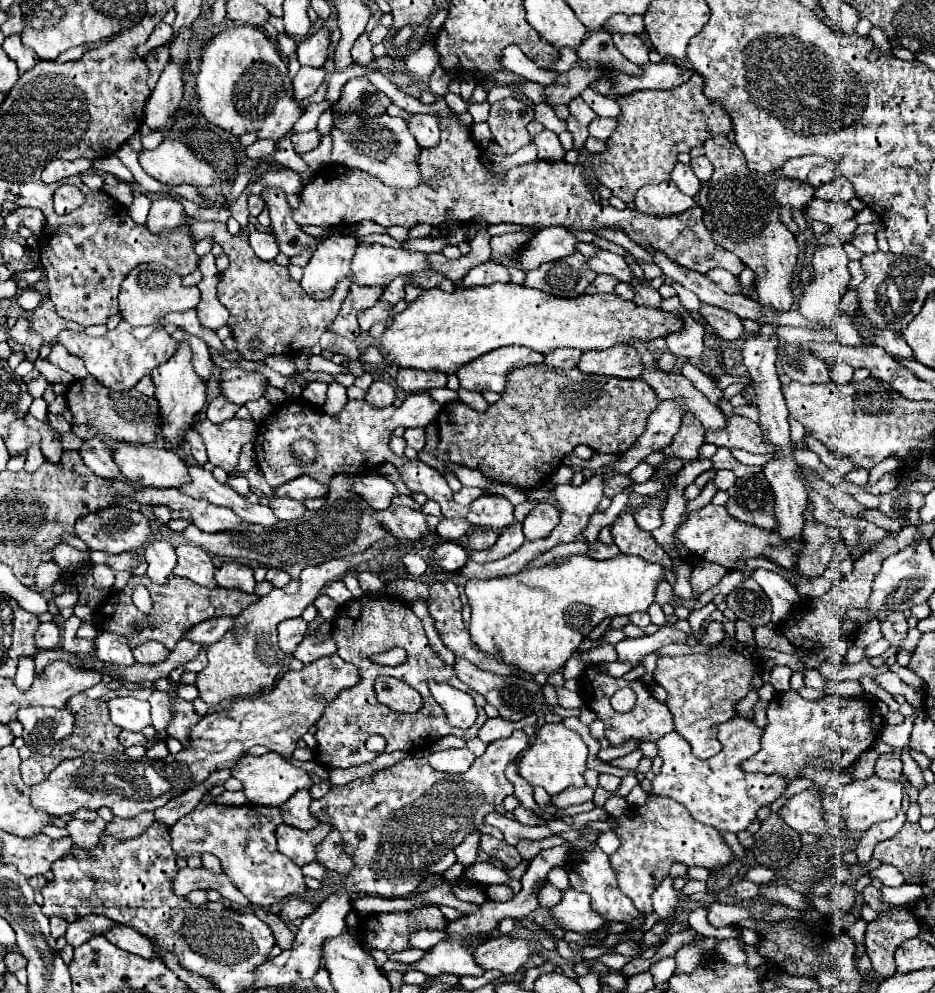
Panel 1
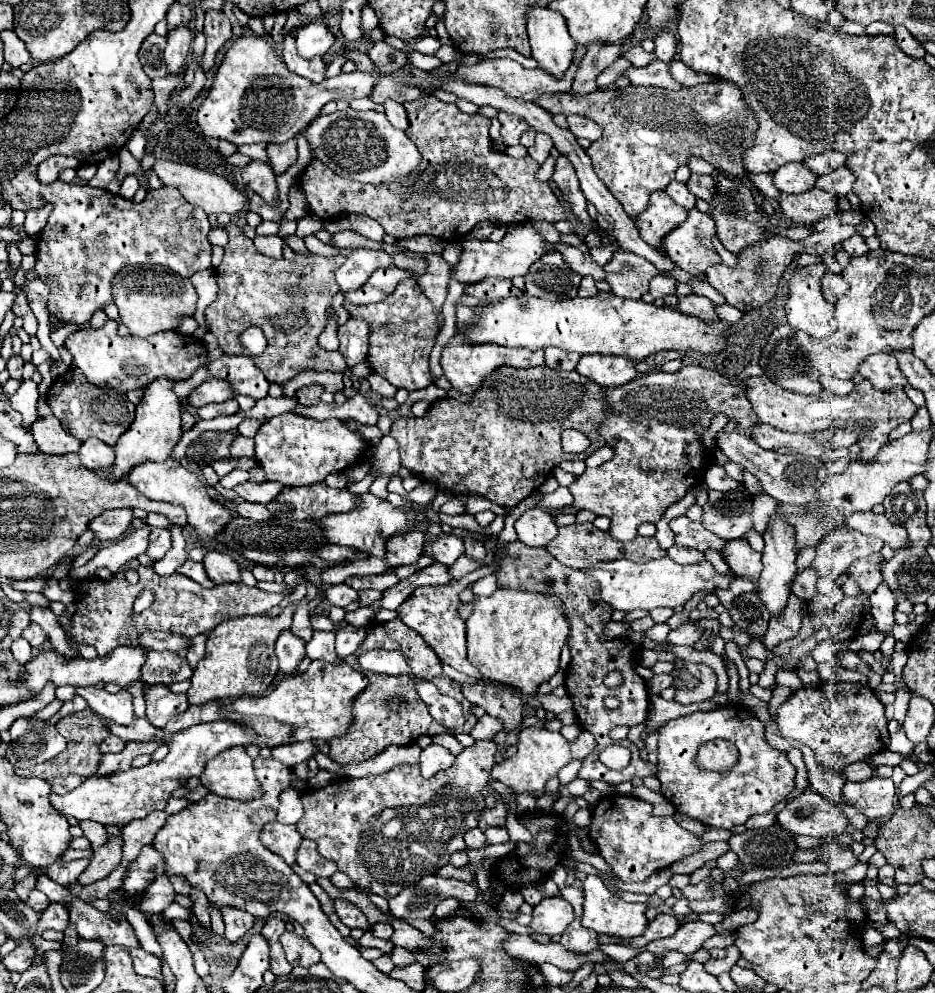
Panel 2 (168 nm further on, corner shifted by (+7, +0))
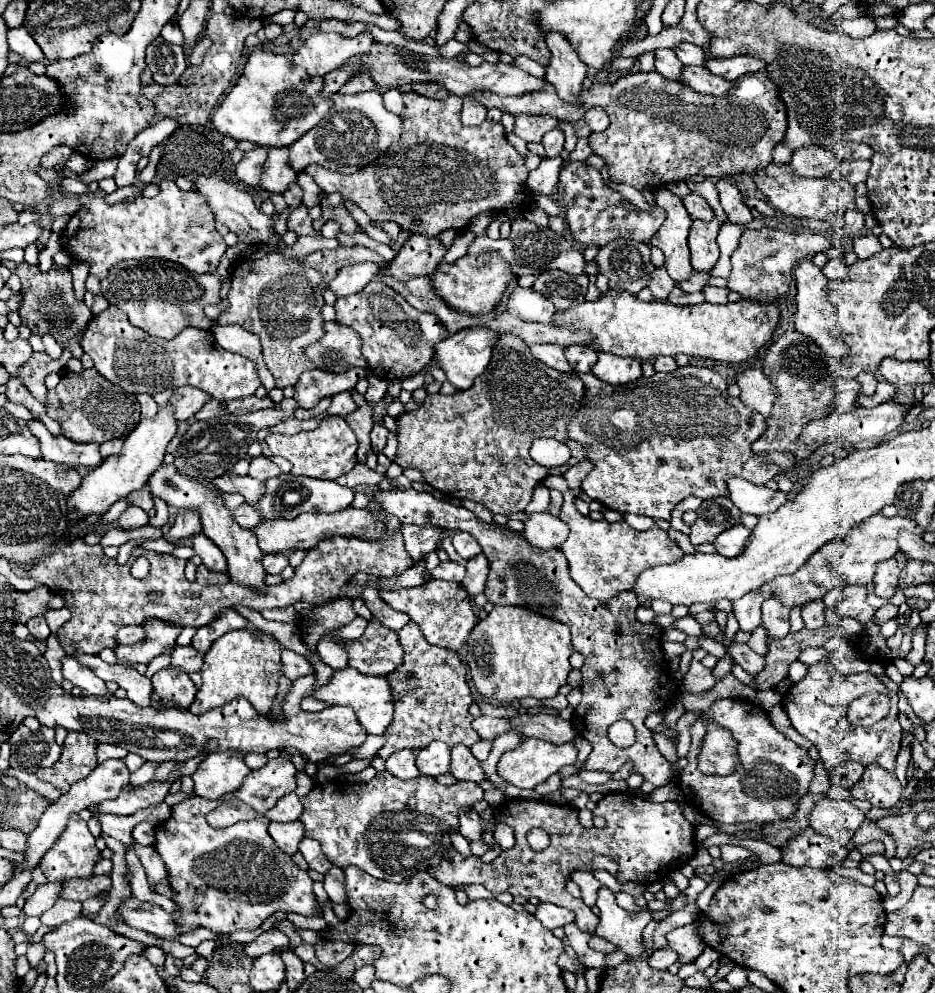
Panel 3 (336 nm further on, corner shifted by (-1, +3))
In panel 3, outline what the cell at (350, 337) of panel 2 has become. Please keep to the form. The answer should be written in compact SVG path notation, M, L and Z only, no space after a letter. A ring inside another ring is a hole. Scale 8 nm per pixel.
M324 322L322 340L306 348L308 360L316 364L318 370L326 372L346 372L348 368L366 368L366 360L360 352L360 336L336 322Z

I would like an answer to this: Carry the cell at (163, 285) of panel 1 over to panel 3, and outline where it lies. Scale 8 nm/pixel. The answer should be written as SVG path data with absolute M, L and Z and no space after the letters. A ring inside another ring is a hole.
M162 258L122 260L112 266L104 280L100 280L100 286L102 296L124 310L134 326L164 340L172 340L188 326L210 332L212 318L204 314L204 308L220 300L220 276L216 272L194 274L184 266Z

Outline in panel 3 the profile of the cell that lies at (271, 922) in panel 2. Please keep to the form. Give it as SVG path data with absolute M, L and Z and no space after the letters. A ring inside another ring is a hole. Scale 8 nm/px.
M272 928L272 930L268 930L268 932L262 932L254 942L246 944L246 946L244 946L244 952L246 952L246 956L250 956L250 958L258 958L258 956L262 956L262 954L268 954L268 952L278 950L278 948L288 946L288 944L290 944L288 936L286 936L284 932Z

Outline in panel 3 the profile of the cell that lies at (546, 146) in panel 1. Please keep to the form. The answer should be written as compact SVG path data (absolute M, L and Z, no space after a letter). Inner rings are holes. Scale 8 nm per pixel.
M560 128L550 130L550 132L542 138L542 144L544 144L544 148L546 148L546 156L548 156L548 158L560 156L562 146L564 146L564 132L562 132Z

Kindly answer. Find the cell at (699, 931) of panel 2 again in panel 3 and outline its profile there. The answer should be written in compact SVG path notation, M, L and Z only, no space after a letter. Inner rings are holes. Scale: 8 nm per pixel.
M662 948L662 950L656 950L656 952L650 956L648 964L650 964L654 970L666 970L666 968L672 966L676 960L678 960L678 956L676 956L676 952L672 952L672 948Z

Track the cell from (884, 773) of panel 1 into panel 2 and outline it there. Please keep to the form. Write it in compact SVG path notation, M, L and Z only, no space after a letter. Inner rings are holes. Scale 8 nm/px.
M852 763L842 771L842 775L846 777L846 781L864 781L874 775L874 769L868 763Z

